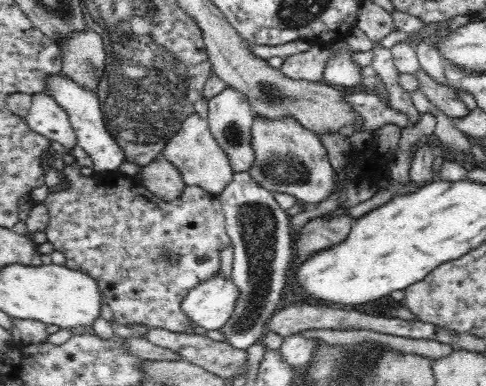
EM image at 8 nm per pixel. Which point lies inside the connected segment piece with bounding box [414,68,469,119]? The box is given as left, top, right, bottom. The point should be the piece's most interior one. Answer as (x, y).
(446, 99)

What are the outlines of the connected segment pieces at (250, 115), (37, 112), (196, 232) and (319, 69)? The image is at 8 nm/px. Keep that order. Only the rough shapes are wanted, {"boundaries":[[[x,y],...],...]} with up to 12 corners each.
{"boundaries":[[[227,86],[208,101],[207,122],[234,173],[255,159],[256,114]],[[47,92],[31,94],[32,131],[77,145],[68,113]],[[64,165],[46,236],[120,324],[188,333],[217,195]],[[311,46],[283,59],[294,80],[323,82],[330,49]]]}

